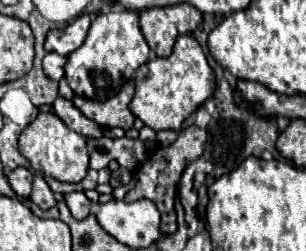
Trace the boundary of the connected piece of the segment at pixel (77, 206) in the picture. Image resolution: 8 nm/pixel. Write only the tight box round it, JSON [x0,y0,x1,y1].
[66,193,90,219]

